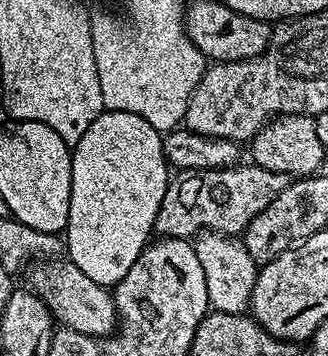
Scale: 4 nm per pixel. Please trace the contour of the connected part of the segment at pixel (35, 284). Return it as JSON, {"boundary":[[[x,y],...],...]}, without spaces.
{"boundary":[[[51,257],[32,262],[26,273],[28,288],[43,300],[52,312],[54,320],[64,328],[101,338],[116,330],[119,316],[112,292],[92,281],[91,277],[73,262],[63,257]]]}

